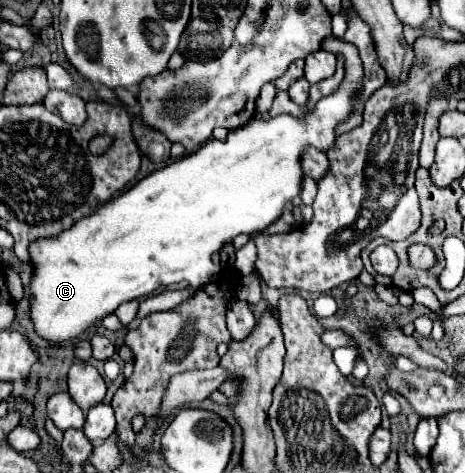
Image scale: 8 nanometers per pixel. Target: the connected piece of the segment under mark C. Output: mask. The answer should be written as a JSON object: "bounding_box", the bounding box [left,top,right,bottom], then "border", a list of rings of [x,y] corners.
{"bounding_box":[30,35,362,343],"border":[[[330,35],[324,39],[322,49],[344,53],[346,77],[336,93],[320,99],[316,107],[306,113],[304,121],[290,115],[280,115],[270,121],[252,119],[244,125],[244,129],[230,131],[228,141],[212,139],[204,145],[204,149],[150,173],[126,193],[100,203],[94,213],[82,217],[60,235],[30,243],[30,321],[38,337],[48,343],[76,341],[96,321],[112,315],[122,303],[148,297],[150,293],[172,283],[188,281],[192,289],[198,291],[206,283],[218,279],[220,269],[210,257],[222,247],[224,241],[232,241],[238,233],[250,235],[254,231],[262,231],[280,217],[284,205],[300,193],[300,183],[304,177],[300,167],[302,149],[306,145],[314,145],[320,151],[326,151],[334,145],[334,127],[344,115],[350,113],[350,99],[362,87],[362,65],[354,45]]]}

